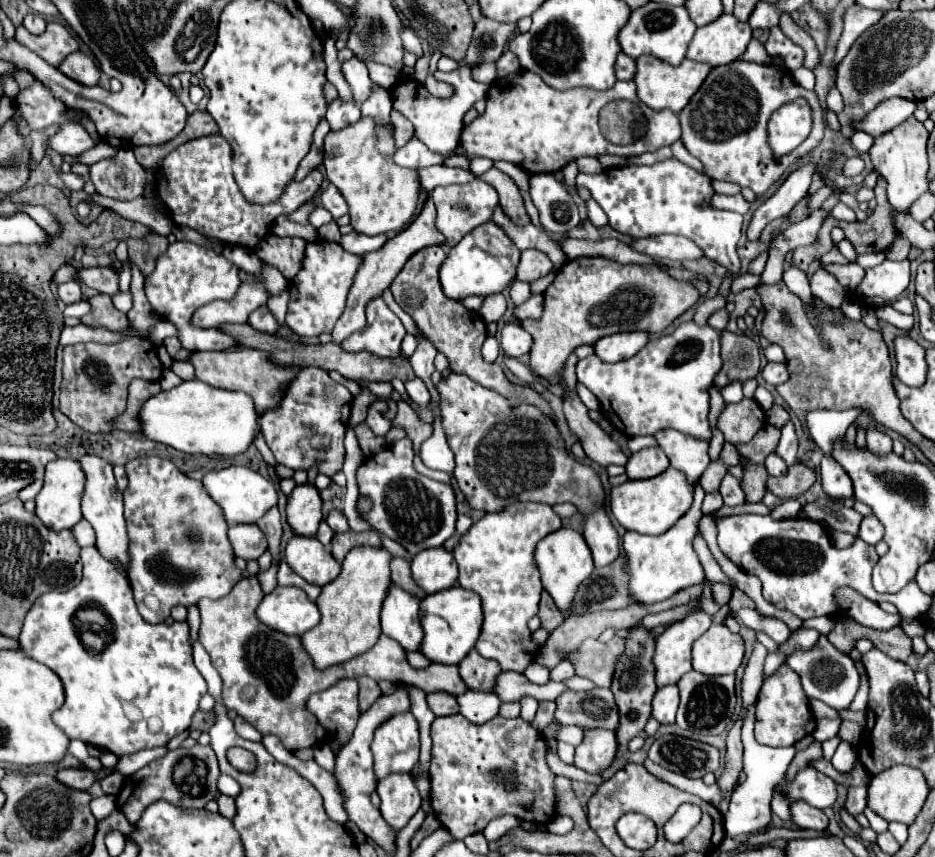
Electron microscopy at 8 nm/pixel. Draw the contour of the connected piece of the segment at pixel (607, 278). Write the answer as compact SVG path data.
M580 258L580 260L570 260L566 262L560 270L558 270L558 276L554 280L554 284L544 292L544 318L540 322L536 322L534 326L534 332L530 332L534 336L534 344L532 344L532 350L530 350L530 368L540 374L542 378L546 378L548 382L558 382L558 372L560 372L560 366L564 366L566 358L574 352L574 348L582 346L582 344L594 344L598 342L600 338L604 336L612 336L612 334L618 334L618 332L634 332L634 330L644 330L644 332L650 332L650 334L660 334L664 332L680 314L684 314L690 306L694 306L700 298L700 292L690 284L690 282L680 282L680 280L674 280L672 276L666 274L666 270L662 270L660 266L656 264L618 264L614 260L608 260L608 258Z

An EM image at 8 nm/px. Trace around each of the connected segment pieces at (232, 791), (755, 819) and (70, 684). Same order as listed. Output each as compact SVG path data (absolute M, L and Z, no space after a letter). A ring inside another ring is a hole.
M220 778L218 780L218 790L220 790L220 794L236 798L240 794L240 784L234 782L234 778Z
M748 706L746 716L742 718L742 742L744 742L744 772L746 772L746 782L738 786L732 794L730 800L730 810L724 816L724 830L730 838L736 836L748 836L754 832L762 832L770 826L772 820L772 810L770 810L770 800L772 800L772 786L780 782L780 778L786 776L786 770L796 754L794 748L772 748L772 746L760 746L752 738L754 730L754 706Z
M94 546L82 548L82 566L84 576L78 586L68 592L48 592L36 600L18 638L22 652L54 670L64 684L66 700L64 706L52 714L52 720L66 732L68 738L100 746L116 756L164 746L174 736L190 728L198 702L202 694L206 694L204 678L200 678L200 672L192 662L188 622L156 626L144 622L136 610L128 578L118 574L110 562L104 562ZM82 632L98 634L102 640L102 650L96 650L96 646L88 650L80 638Z

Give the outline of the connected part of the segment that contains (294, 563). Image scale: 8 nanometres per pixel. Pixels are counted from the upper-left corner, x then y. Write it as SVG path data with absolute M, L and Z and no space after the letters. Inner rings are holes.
M294 534L286 546L284 560L298 576L316 586L332 582L342 570L340 562L314 536Z

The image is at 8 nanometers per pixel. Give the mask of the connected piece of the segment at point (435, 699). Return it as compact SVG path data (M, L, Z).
M432 692L426 698L428 698L430 710L436 716L452 716L452 714L458 714L458 710L460 710L456 696L452 696L448 692Z

